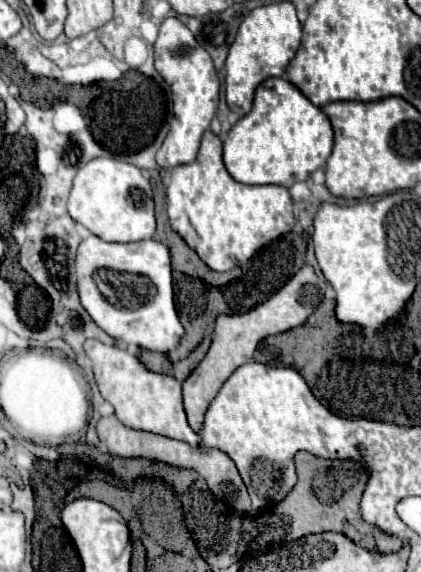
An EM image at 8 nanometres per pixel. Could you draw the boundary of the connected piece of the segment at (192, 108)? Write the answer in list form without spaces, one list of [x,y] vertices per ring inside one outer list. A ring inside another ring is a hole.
[[[166,18],[162,22],[160,34],[154,42],[154,58],[156,58],[154,64],[156,70],[172,88],[174,116],[178,120],[178,128],[170,128],[162,148],[158,150],[156,162],[162,168],[174,168],[178,164],[186,164],[196,158],[200,138],[204,130],[210,126],[210,120],[216,116],[220,80],[214,70],[210,54],[196,42],[190,28],[178,18]]]

